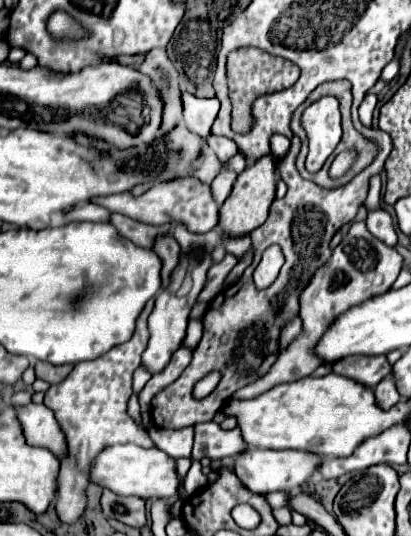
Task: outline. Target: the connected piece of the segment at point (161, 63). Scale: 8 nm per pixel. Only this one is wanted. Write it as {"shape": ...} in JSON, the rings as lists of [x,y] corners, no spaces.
{"shape":[[[155,48],[155,50],[147,52],[145,62],[139,64],[137,68],[145,76],[149,76],[151,82],[161,92],[159,96],[163,100],[163,118],[161,118],[159,136],[165,136],[167,132],[171,132],[179,124],[181,110],[183,110],[181,88],[177,84],[177,74],[173,70],[173,64],[169,62],[163,48]]]}

